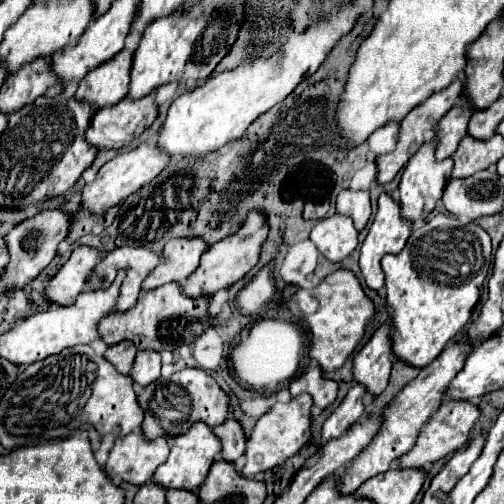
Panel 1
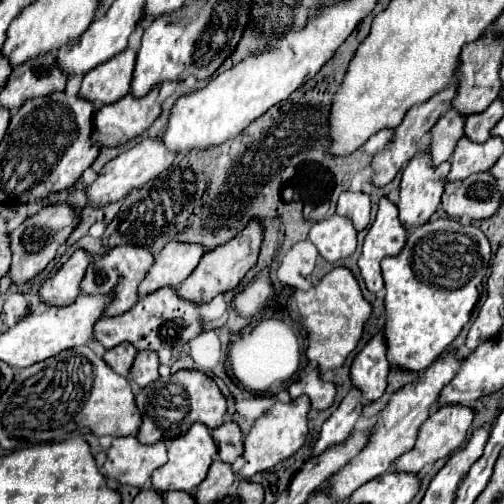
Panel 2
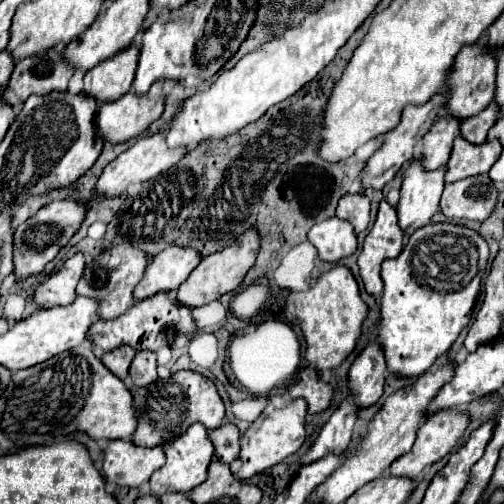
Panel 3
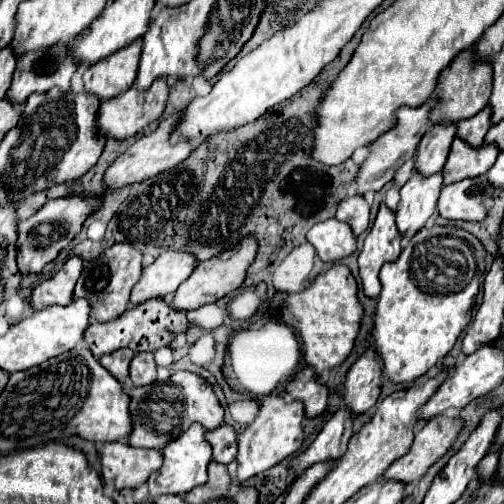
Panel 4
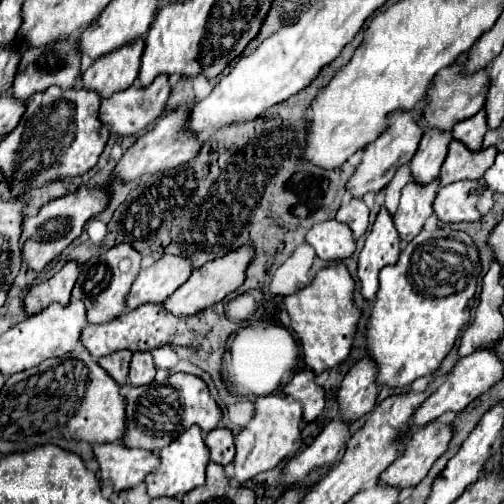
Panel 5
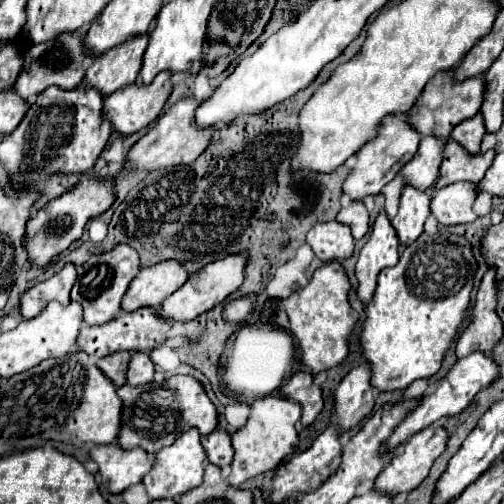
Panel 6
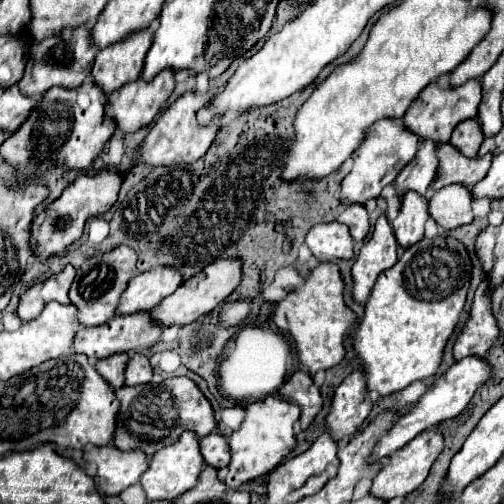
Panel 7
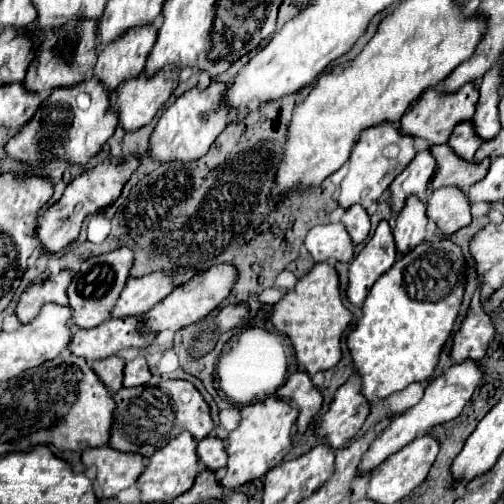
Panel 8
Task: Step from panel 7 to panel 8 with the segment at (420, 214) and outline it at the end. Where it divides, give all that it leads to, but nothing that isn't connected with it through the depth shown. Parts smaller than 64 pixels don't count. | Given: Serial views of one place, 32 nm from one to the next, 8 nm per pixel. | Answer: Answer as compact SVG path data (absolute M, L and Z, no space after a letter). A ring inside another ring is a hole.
M410 196L402 212L398 214L394 228L394 242L398 254L414 250L426 238L426 222L428 218L424 212L424 202L416 200L416 196Z

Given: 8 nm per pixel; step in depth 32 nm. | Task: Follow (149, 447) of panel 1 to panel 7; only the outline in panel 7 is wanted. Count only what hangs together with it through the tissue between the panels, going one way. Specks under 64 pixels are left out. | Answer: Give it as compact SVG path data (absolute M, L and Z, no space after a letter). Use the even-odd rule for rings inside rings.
M108 446L84 448L84 460L98 466L98 482L106 496L116 496L124 488L136 484L144 470L148 470L148 458L144 452L120 452Z

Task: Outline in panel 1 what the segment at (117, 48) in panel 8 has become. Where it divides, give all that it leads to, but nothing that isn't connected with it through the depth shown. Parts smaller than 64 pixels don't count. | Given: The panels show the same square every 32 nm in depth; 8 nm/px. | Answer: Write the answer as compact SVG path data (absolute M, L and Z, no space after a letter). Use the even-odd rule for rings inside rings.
M124 48L108 62L90 70L82 78L76 98L80 102L92 104L94 110L120 102L128 94L132 56L134 56L134 50Z

